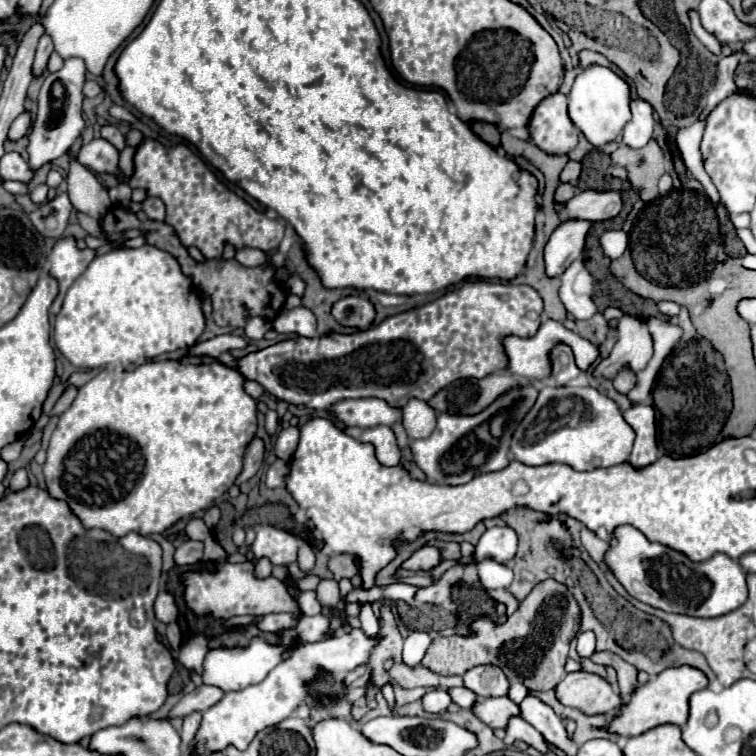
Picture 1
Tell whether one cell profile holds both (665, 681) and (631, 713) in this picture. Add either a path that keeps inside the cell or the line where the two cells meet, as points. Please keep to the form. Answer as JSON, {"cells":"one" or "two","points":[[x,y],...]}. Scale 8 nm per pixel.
{"cells":"one","points":[[646,694]]}

